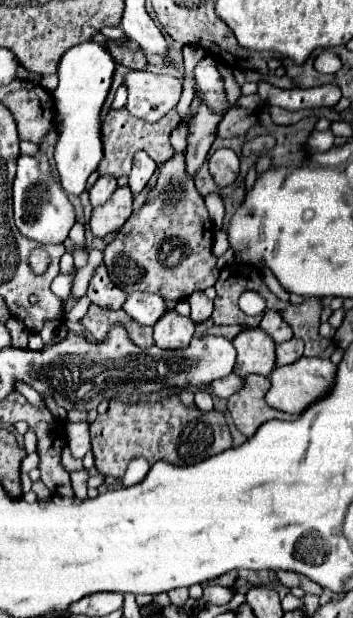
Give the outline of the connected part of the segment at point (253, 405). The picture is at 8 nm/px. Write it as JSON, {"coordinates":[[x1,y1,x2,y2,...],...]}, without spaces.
{"coordinates":[[251,374,243,380,243,388,237,390,233,396,229,396,227,400,227,408,231,412,233,424,237,426,239,432,243,432,247,438,255,434,255,430,259,428,259,424,273,420,273,418,281,418,281,420,293,420,295,416,291,414,283,414,279,410,273,410,265,404,263,396,269,388,269,380,265,376,257,376]]}

